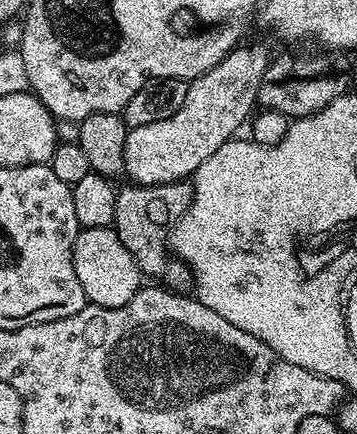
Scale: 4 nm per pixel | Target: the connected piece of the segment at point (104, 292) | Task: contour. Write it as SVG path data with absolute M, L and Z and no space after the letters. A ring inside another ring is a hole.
M85 227L80 230L73 249L73 269L77 269L77 281L81 281L81 289L85 289L88 304L96 307L125 305L125 301L132 299L141 286L139 267L111 227Z

